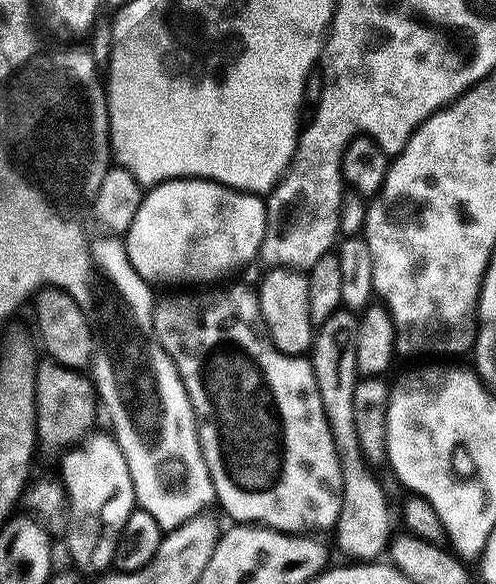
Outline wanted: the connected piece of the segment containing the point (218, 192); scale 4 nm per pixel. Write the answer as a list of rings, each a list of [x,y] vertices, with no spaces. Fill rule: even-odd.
[[[173,178],[144,191],[139,212],[123,236],[125,251],[143,281],[165,288],[205,288],[241,270],[261,253],[265,235],[266,199],[245,190],[232,190],[209,178]]]

